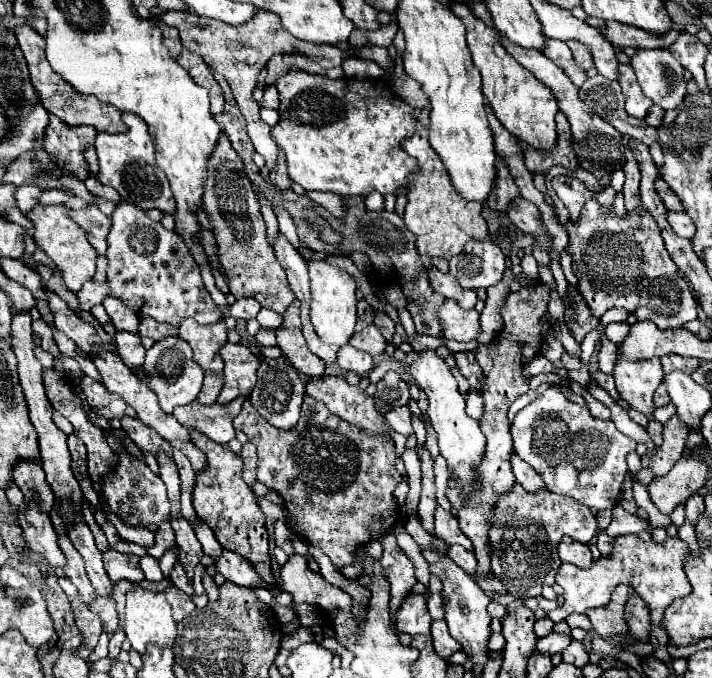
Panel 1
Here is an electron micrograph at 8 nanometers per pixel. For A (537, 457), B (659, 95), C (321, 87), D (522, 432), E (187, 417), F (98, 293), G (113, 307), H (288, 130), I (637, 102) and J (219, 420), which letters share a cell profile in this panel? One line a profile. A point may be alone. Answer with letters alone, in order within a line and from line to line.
A D
B
C H
E J
F
G
I

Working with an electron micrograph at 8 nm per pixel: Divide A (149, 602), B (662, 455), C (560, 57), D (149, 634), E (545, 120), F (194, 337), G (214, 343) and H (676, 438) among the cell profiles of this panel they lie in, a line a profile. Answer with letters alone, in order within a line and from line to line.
A D
B H
C
E
F G

